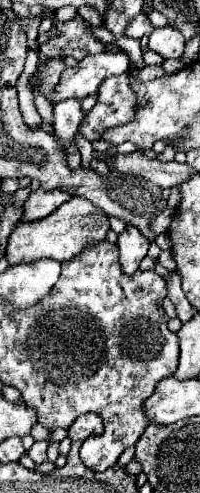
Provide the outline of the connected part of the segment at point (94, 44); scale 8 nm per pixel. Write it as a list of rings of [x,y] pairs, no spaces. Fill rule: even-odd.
[[[81,16],[69,22],[55,22],[49,32],[53,32],[53,38],[39,44],[39,52],[47,58],[73,56],[75,60],[83,60],[85,56],[106,51],[105,44],[91,34],[89,22]]]

